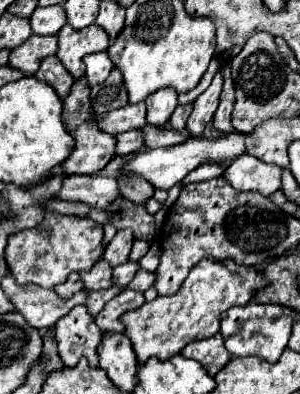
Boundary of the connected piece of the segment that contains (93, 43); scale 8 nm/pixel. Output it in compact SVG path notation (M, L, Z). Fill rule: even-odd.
M65 24L59 30L59 46L57 46L57 58L65 64L67 72L77 80L85 74L83 58L87 54L107 50L109 36L103 32L101 26L91 24L83 30L75 30L69 24Z

